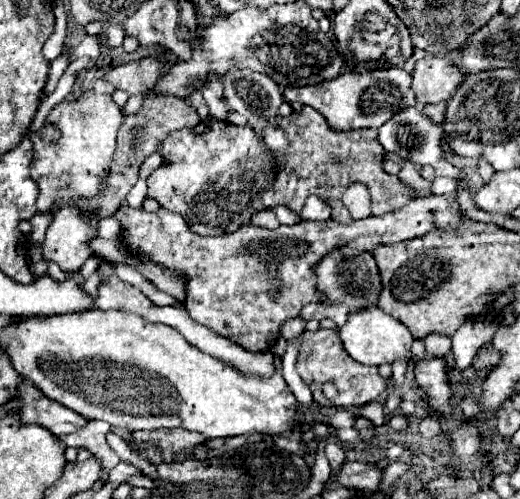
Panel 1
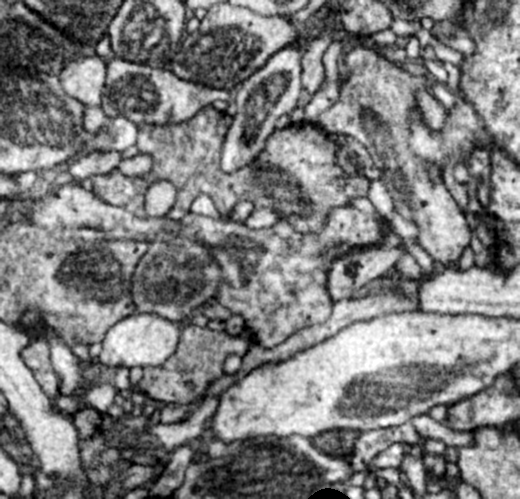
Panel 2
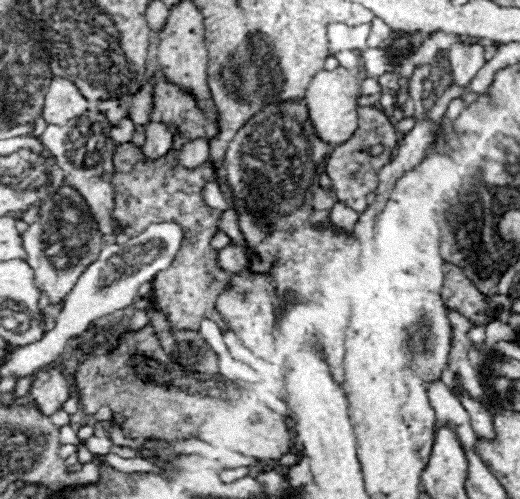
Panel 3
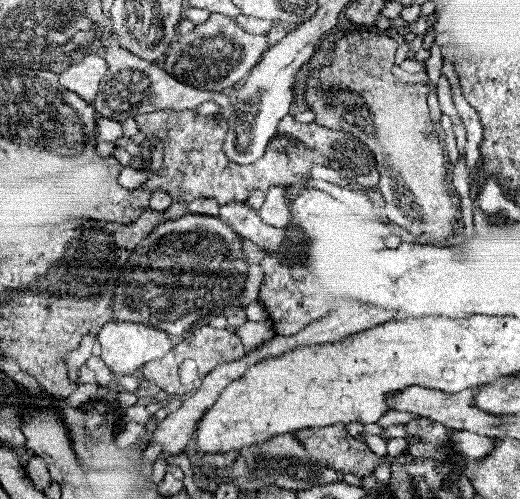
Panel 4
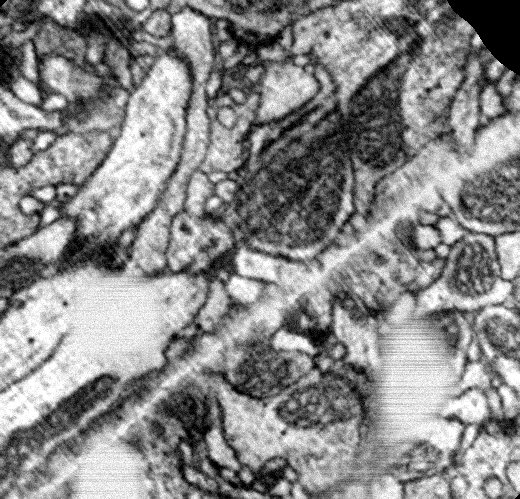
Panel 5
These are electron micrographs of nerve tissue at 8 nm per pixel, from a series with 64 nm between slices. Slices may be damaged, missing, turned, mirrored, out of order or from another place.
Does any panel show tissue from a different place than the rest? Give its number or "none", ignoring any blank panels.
none

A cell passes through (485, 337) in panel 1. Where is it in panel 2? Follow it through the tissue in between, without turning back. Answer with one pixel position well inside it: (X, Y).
(64, 361)

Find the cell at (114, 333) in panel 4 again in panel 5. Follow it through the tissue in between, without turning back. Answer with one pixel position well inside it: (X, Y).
(284, 87)

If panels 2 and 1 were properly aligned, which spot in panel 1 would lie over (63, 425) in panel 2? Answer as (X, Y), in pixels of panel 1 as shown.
(456, 425)

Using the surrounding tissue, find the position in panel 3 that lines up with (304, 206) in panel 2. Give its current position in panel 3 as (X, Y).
(229, 295)

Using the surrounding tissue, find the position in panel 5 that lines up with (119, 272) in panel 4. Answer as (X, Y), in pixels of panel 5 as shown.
(343, 141)

